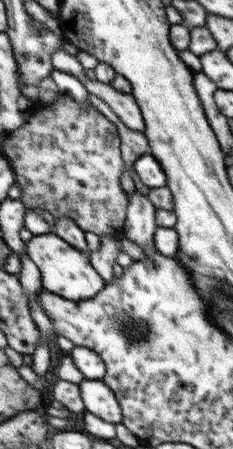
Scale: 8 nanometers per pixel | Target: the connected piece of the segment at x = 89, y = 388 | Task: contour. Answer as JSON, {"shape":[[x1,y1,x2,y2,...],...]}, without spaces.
{"shape":[[83,380,79,385,86,412,111,424,122,422,122,407,117,395,102,380]]}

